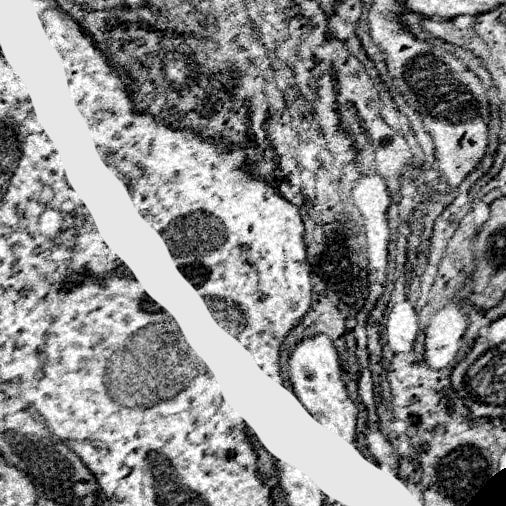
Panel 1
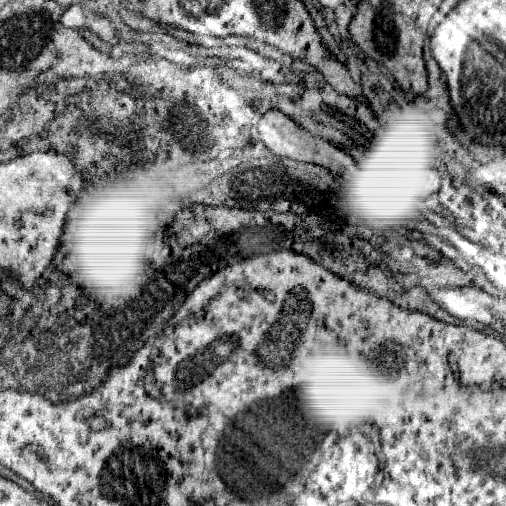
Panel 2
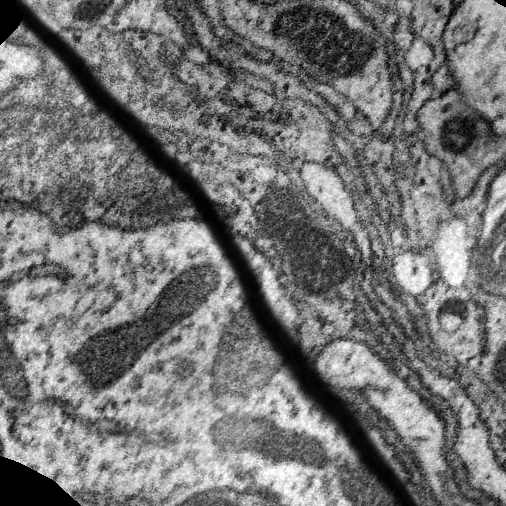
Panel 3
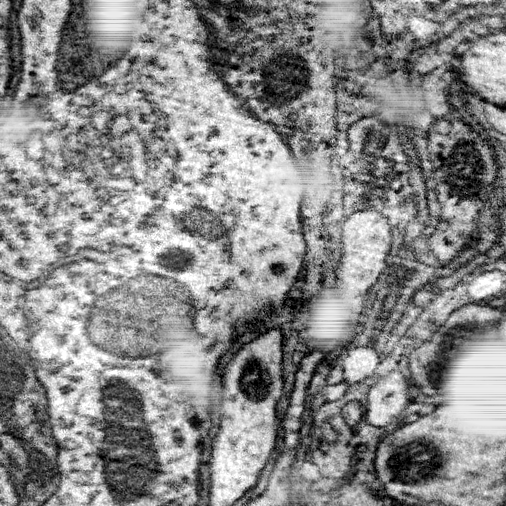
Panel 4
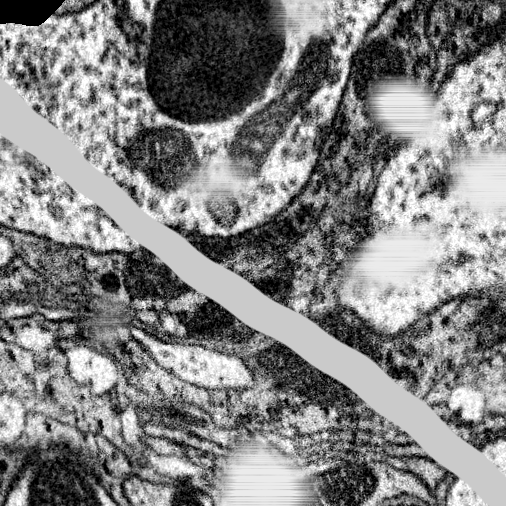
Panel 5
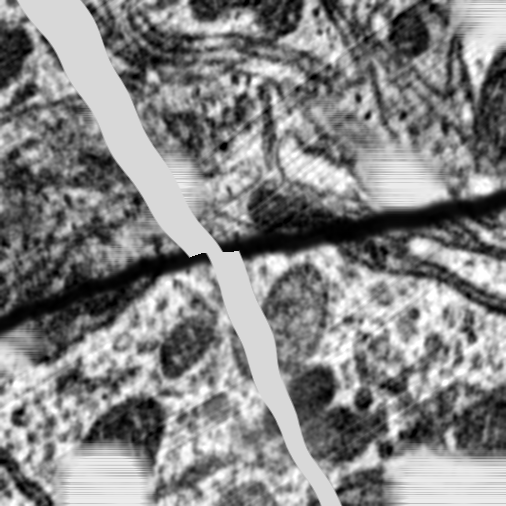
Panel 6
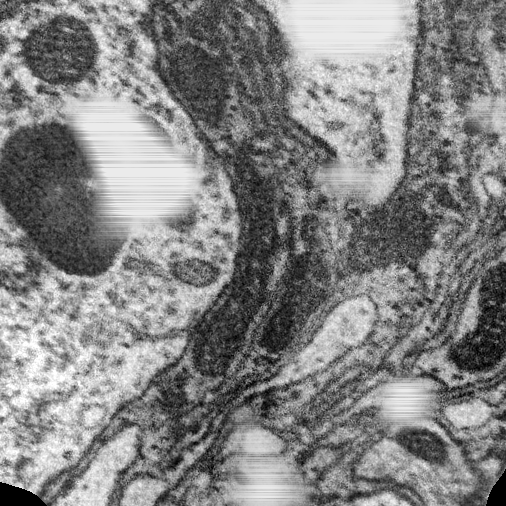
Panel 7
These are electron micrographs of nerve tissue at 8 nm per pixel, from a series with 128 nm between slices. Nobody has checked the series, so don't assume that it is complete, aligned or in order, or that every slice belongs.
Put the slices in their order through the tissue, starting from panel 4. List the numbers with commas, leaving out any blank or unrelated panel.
4, 1, 3, 6, 2, 7, 5

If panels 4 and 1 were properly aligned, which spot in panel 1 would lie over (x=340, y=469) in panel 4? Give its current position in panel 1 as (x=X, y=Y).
(x=427, y=411)

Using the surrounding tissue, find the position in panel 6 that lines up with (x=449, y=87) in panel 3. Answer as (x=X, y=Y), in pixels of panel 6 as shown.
(x=384, y=0)

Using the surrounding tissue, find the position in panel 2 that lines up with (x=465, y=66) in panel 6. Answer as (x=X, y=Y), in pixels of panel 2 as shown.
(x=442, y=70)

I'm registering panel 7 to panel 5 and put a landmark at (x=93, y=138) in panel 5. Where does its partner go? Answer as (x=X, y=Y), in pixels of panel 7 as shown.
(x=73, y=339)

